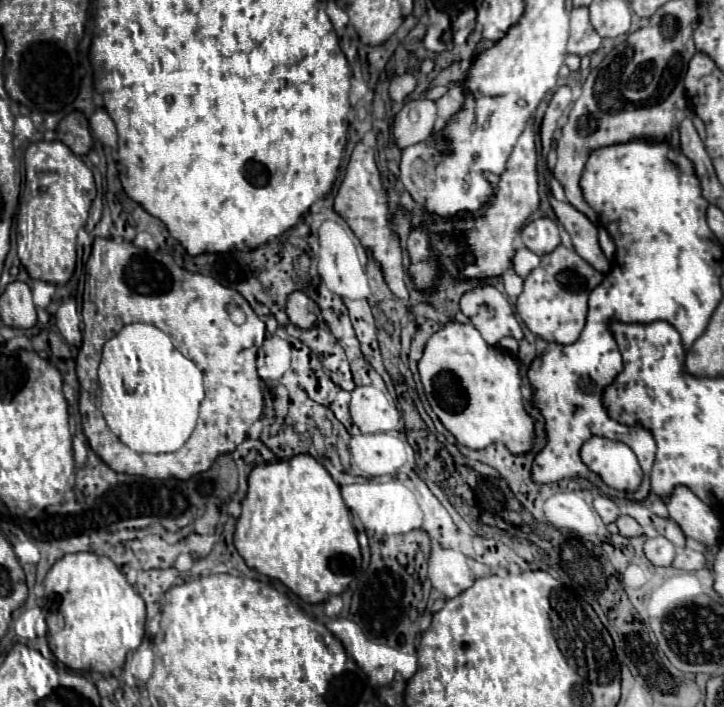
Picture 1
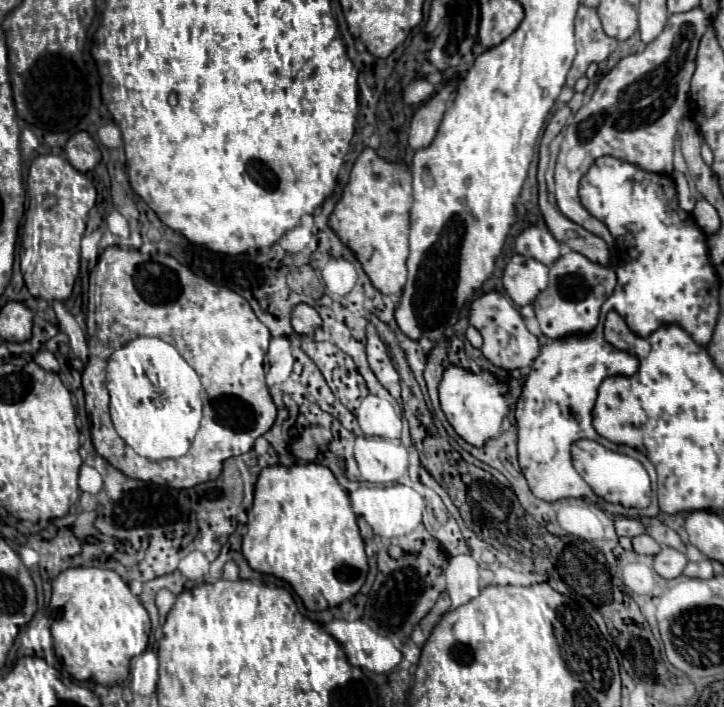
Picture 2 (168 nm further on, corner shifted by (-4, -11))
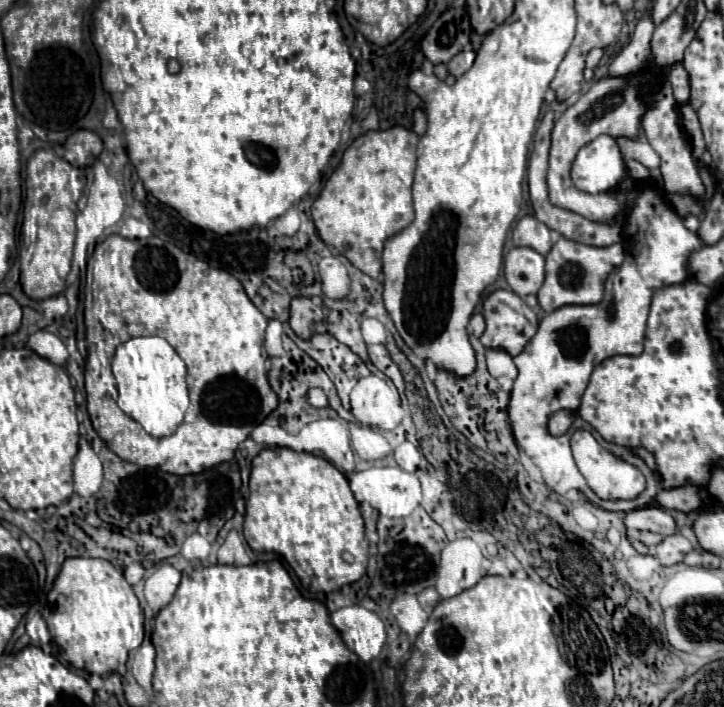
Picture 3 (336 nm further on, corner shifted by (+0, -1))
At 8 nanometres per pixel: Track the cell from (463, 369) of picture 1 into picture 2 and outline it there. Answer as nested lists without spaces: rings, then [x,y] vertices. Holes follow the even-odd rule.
[[[456,364],[444,368],[442,380],[438,384],[440,408],[448,424],[456,430],[462,440],[476,448],[482,448],[488,440],[498,438],[498,434],[502,432],[502,422],[510,412],[510,404],[506,398],[508,394],[510,384],[504,378],[486,370],[470,370]]]

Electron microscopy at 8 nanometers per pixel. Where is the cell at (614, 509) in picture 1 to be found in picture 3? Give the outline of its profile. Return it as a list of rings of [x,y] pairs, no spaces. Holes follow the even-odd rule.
[[[646,506],[640,510],[632,510],[626,514],[624,524],[630,530],[648,530],[648,532],[658,532],[662,536],[676,534],[676,522],[674,518],[658,506]]]

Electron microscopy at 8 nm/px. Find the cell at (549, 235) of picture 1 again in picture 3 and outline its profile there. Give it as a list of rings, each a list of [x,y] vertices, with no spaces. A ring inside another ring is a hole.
[[[524,216],[518,220],[512,232],[512,242],[514,246],[528,246],[528,248],[534,248],[538,254],[546,256],[552,248],[550,228],[538,222],[534,216]]]

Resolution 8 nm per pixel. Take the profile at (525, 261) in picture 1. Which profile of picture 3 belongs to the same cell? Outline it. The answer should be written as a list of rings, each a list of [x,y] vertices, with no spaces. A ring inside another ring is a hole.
[[[512,248],[504,258],[504,276],[518,296],[536,294],[544,282],[544,256],[532,248]]]

